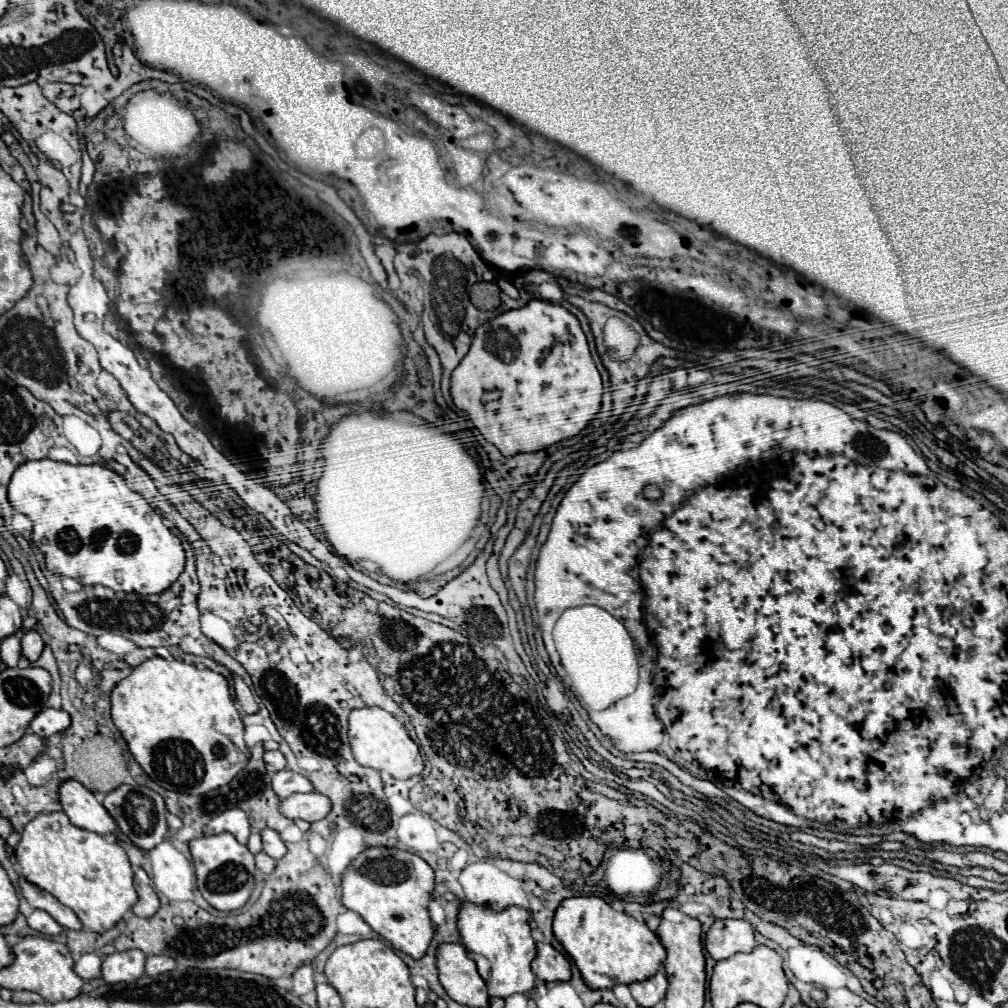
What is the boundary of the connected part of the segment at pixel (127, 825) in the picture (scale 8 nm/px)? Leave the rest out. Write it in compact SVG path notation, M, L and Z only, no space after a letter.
M120 785L118 789L114 789L112 793L106 795L104 799L104 807L106 811L110 813L110 817L116 821L118 829L140 849L144 851L150 851L154 849L156 845L160 845L160 841L166 839L166 833L168 833L168 825L166 825L166 805L164 805L164 799L144 787L144 785L136 785L136 787L130 787L130 785Z

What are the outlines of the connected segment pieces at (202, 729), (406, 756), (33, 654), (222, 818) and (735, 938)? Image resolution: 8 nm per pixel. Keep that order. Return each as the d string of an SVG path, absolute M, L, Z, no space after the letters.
M152 657L134 667L132 673L122 679L112 691L112 721L120 729L128 743L130 753L142 765L142 769L164 789L176 791L176 787L190 795L204 795L216 787L226 785L248 765L250 751L244 743L244 723L236 709L234 697L224 675L198 669L178 659Z
M362 707L354 709L348 721L350 745L360 765L372 767L376 771L386 771L396 779L410 779L424 771L424 757L420 755L420 747L410 739L410 733L404 727L404 723L398 723L398 719L392 713L380 707Z
M30 629L30 631L26 631L22 635L22 655L30 663L34 663L42 655L42 649L44 649L44 641L42 641L42 637L40 637L38 631Z
M228 809L228 811L216 815L206 825L206 833L222 833L222 831L232 833L240 843L246 843L248 835L250 835L248 815L242 809Z
M720 919L706 933L706 951L716 959L728 959L738 951L750 953L756 947L754 927L740 919Z

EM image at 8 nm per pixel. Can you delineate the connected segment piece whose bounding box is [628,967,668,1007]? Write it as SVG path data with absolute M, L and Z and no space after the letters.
M662 967L662 969L660 969L656 975L652 975L650 979L630 983L628 987L630 987L630 991L632 991L632 997L638 1001L638 1005L642 1005L642 1007L654 1007L654 1005L666 995L666 989L668 989L666 971L664 971L664 967Z

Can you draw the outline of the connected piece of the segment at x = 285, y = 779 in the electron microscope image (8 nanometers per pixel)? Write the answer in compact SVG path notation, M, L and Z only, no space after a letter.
M288 769L278 771L272 777L272 787L274 787L274 791L276 791L276 795L280 799L288 799L294 793L308 793L308 791L312 791L312 783L304 775L288 771Z

